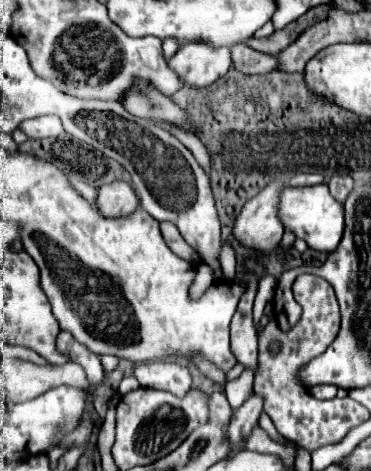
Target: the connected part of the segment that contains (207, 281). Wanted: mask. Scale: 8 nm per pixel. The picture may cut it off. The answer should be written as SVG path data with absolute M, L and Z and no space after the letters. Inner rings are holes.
M198 264L198 268L196 268L196 280L192 284L192 296L198 298L212 284L212 280L214 280L212 268L206 268L204 264Z

